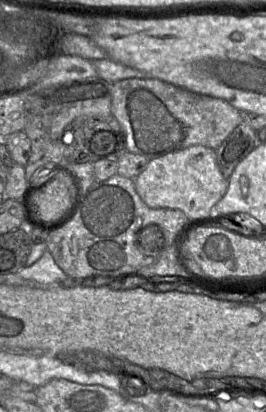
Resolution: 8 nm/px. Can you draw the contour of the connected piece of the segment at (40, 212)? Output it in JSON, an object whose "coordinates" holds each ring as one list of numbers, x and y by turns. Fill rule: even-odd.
{"coordinates":[[54,179,31,198,32,213,37,221,48,225,62,222,74,205,74,193,63,180]]}

